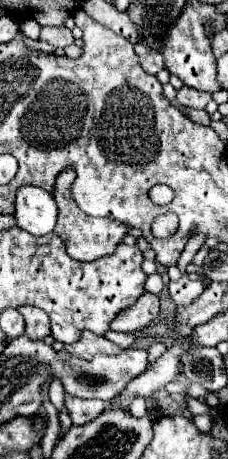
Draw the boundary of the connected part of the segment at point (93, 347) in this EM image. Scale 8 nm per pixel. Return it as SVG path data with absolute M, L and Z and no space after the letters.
M83 332L81 340L71 344L71 346L55 342L53 348L55 350L67 350L69 354L85 358L85 360L91 360L95 354L117 354L117 352L123 352L121 346L117 346L117 344L109 342L105 336L97 336L93 332Z

